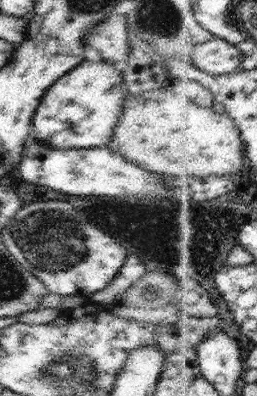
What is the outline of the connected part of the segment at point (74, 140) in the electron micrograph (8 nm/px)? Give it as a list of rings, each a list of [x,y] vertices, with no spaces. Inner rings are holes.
[[[104,58],[84,59],[58,78],[44,94],[33,117],[32,136],[55,149],[86,149],[108,145],[124,107],[123,73]]]

